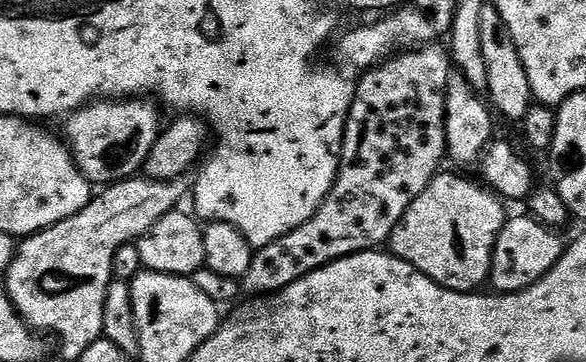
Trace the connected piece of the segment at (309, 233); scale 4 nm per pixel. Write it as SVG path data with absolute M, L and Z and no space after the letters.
M433 43L397 52L361 76L364 78L360 85L358 81L355 86L352 106L348 112L344 145L340 148L340 170L336 173L332 190L311 219L253 254L250 269L242 278L245 294L256 297L279 292L290 283L308 277L313 271L340 258L371 252L383 246L391 237L402 215L406 215L410 203L414 203L414 199L418 199L418 195L422 195L422 191L426 191L429 183L441 172L440 160L443 162L446 157L444 116L448 82L454 76L454 62L449 50L440 47Z

